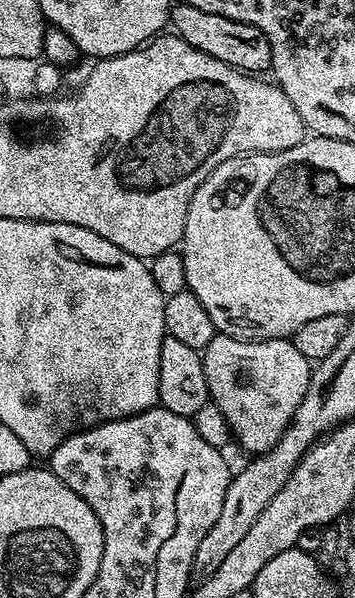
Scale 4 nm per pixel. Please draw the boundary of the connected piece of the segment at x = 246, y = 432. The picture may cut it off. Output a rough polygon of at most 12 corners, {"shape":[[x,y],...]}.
{"shape":[[214,335],[209,396],[249,455],[279,443],[311,363],[289,339]]}

